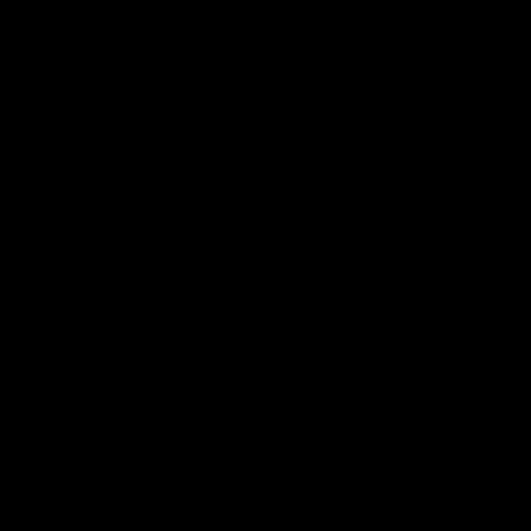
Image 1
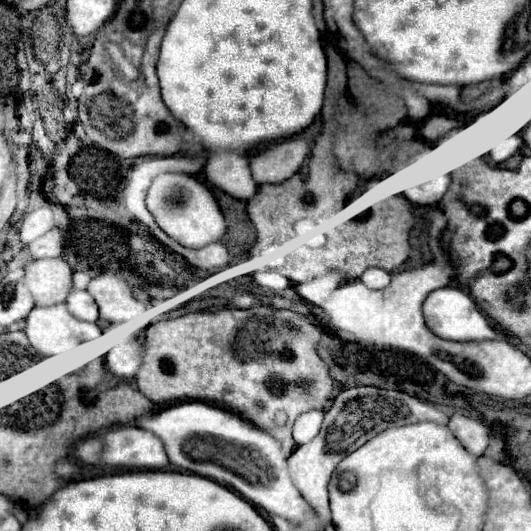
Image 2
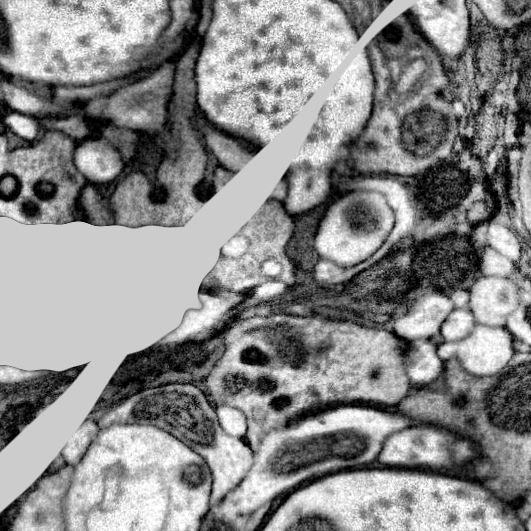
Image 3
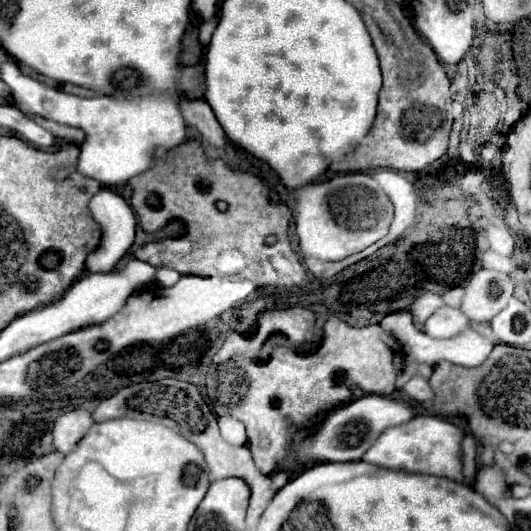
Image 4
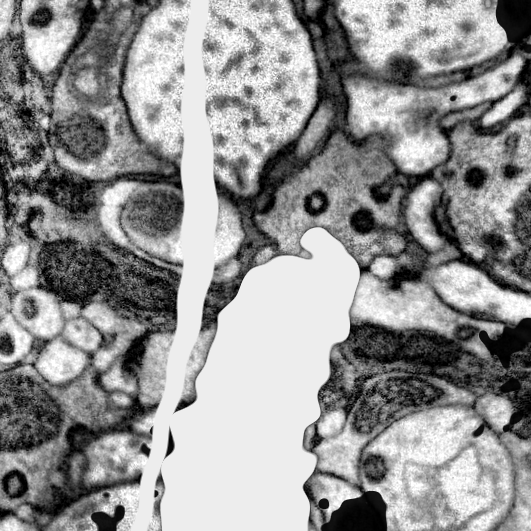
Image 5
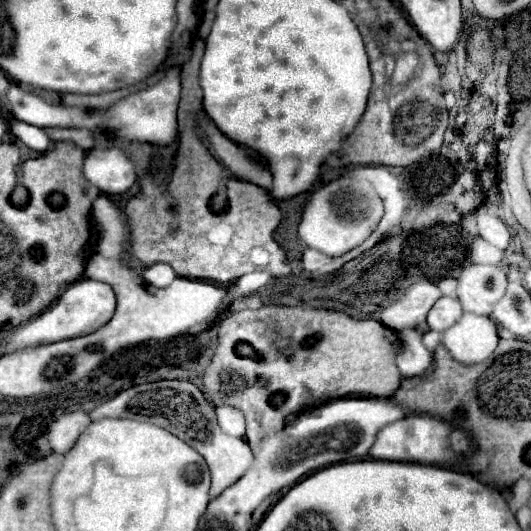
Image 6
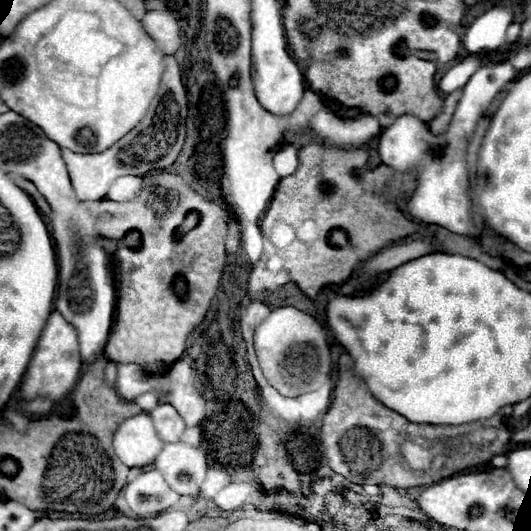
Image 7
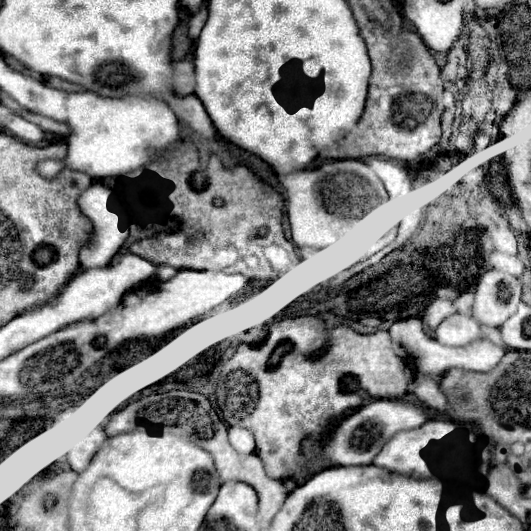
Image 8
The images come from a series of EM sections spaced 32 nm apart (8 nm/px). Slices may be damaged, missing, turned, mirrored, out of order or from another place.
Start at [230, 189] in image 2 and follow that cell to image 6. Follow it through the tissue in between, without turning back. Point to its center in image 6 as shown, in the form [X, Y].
[285, 69]

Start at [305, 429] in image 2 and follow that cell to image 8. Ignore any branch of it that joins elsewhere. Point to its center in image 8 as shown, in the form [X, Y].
[241, 440]

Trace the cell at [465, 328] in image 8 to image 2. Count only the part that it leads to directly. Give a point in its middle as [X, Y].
[79, 302]

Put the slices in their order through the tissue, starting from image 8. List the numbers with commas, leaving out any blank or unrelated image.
8, 4, 5, 7, 6, 3, 2

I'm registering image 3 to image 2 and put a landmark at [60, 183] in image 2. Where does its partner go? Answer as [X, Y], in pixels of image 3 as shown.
[477, 199]

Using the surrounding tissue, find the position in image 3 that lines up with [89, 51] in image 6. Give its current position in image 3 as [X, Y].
[80, 43]

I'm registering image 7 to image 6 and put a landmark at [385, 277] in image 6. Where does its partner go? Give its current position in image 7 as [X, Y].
[220, 377]

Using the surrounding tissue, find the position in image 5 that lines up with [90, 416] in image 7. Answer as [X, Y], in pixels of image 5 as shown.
[77, 412]

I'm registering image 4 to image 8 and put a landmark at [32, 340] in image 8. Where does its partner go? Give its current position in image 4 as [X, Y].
[36, 342]

